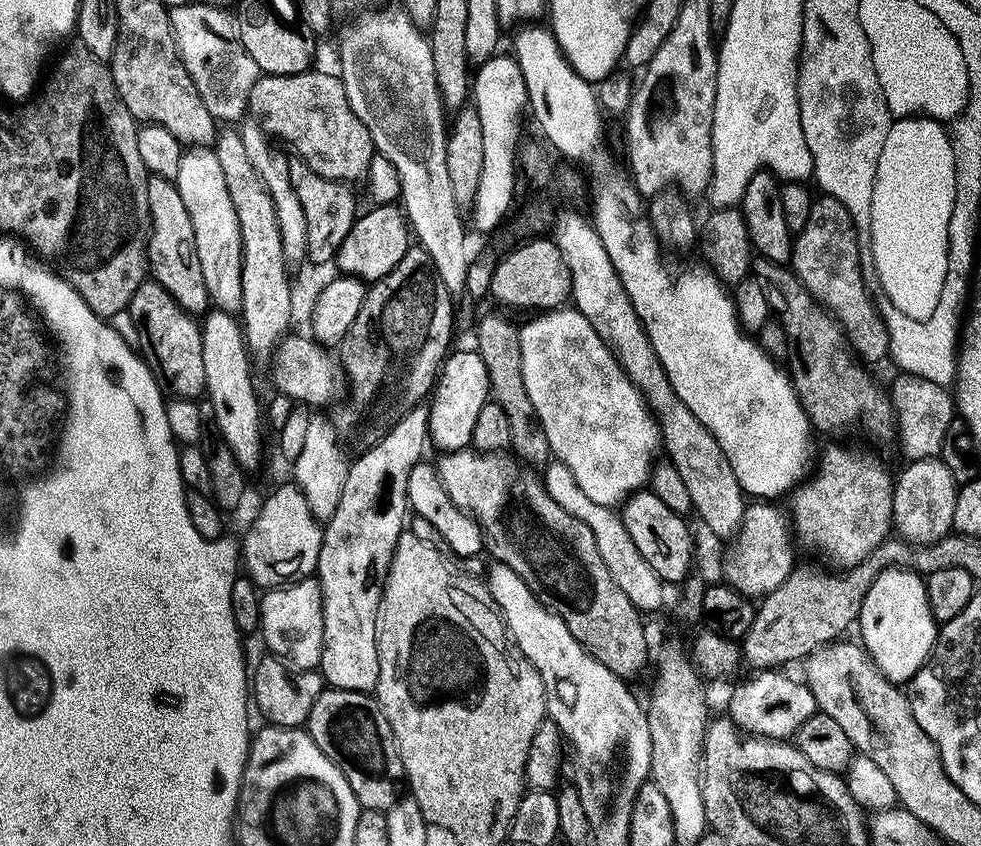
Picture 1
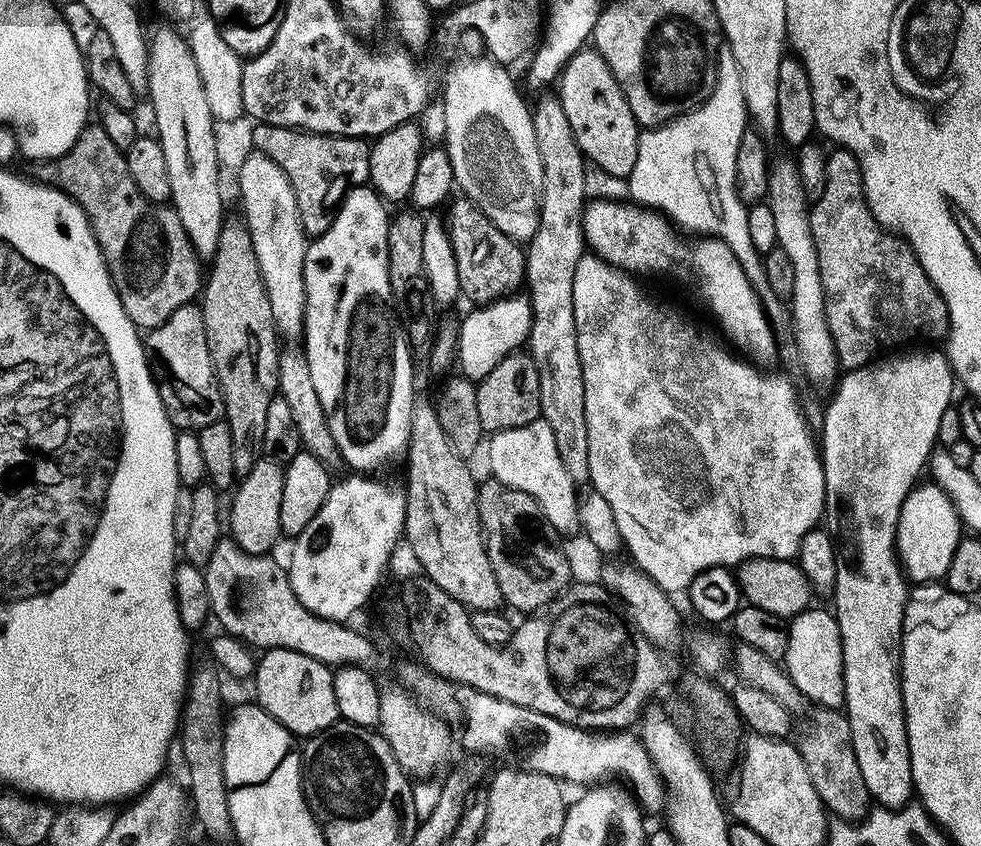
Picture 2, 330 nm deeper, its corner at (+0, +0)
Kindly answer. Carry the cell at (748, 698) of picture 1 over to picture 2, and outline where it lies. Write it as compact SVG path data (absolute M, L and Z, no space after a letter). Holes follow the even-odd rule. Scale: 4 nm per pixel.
M809 606L788 624L788 649L782 668L796 683L805 701L822 708L843 709L846 686L842 662L842 638L835 615L824 608Z

